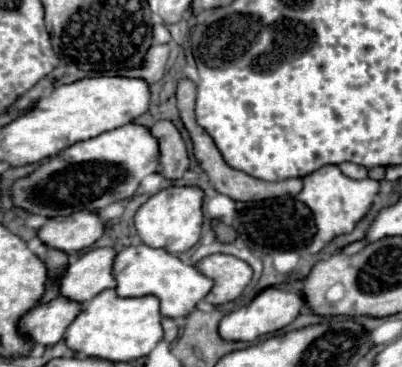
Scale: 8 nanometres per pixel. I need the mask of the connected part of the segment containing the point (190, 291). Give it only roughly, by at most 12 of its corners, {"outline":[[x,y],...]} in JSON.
{"outline":[[146,244],[114,256],[122,298],[156,296],[168,318],[186,316],[212,280]]}

